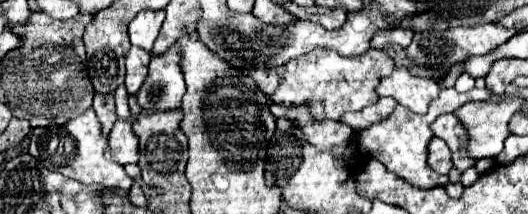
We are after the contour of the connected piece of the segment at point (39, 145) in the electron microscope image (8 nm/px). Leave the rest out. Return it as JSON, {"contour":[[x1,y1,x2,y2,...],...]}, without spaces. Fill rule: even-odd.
{"contour":[[94,109,84,111,82,115,68,121,66,125,36,127,36,129,32,129,32,137,30,137,30,155,36,157,46,169,62,173,62,175,82,181,86,185,98,183,104,187,120,187,120,189,128,191,132,187,132,179,126,175,126,171,120,163,104,159,106,147,108,147,108,141,102,137,100,121,98,121]]}

